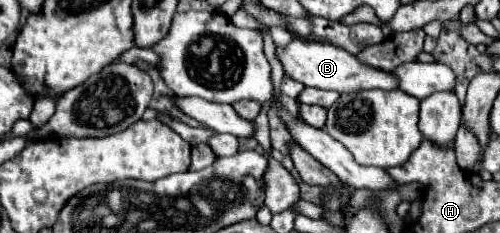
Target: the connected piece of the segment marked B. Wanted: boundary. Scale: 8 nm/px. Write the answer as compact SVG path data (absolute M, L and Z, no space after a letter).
M293 39L287 47L275 47L275 55L283 65L285 77L315 89L333 89L337 93L355 93L361 89L397 89L397 79L391 73L361 65L355 55L329 43Z

